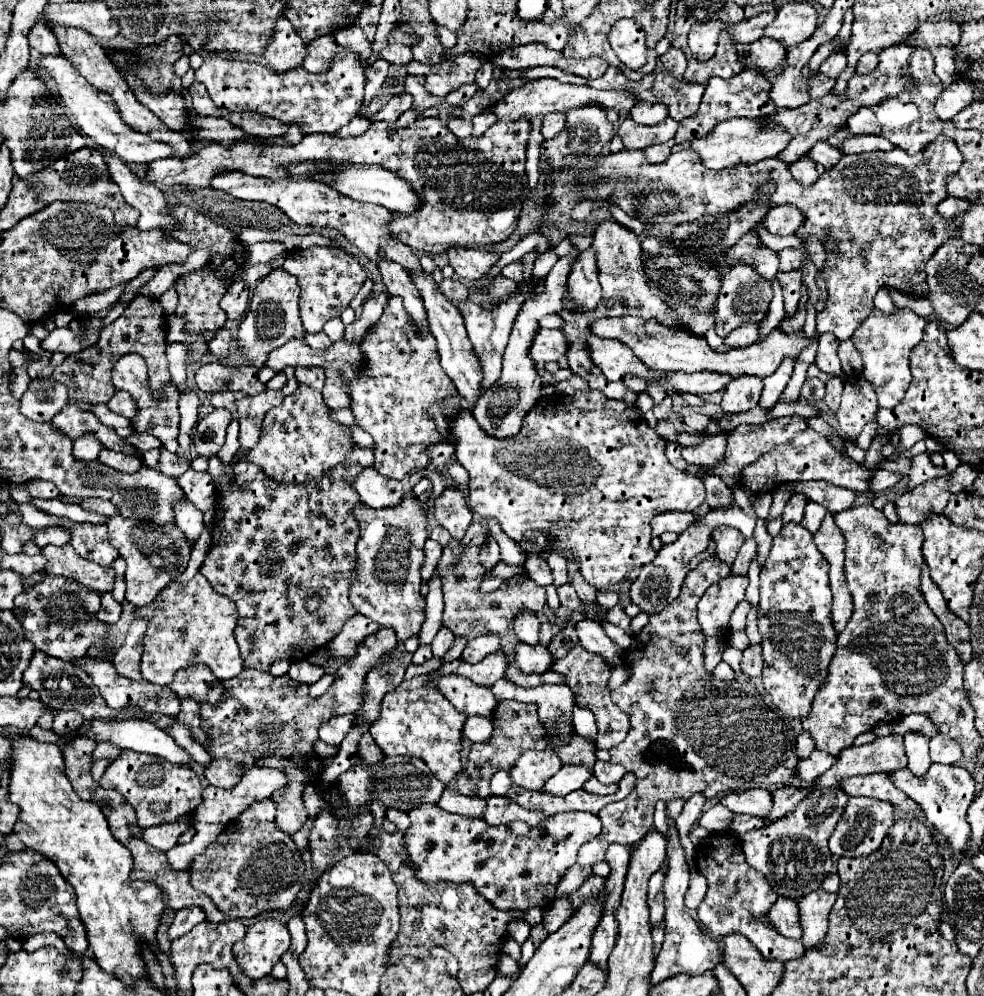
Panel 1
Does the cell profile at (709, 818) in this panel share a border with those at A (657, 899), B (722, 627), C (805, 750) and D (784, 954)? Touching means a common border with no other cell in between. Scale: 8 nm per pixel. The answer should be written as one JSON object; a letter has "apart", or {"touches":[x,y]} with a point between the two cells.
{"A":"apart","B":"apart","C":"apart","D":{"touches":[719,831]}}

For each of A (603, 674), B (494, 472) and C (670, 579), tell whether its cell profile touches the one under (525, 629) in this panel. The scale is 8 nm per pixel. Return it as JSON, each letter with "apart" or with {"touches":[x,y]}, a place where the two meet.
{"A":"apart","B":"apart","C":"apart"}

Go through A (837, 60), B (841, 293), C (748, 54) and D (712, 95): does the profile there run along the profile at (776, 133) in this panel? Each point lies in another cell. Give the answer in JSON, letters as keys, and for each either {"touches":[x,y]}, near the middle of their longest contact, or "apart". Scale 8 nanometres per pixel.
{"A":"apart","B":{"touches":[726,167]},"C":"apart","D":{"touches":[727,119]}}

